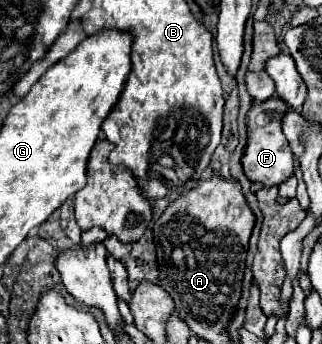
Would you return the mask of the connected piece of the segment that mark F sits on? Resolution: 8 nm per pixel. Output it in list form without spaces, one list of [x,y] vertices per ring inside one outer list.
[[[271,97],[263,103],[255,103],[247,113],[247,145],[243,153],[243,171],[251,183],[259,183],[263,187],[281,185],[293,175],[293,153],[285,135],[281,133],[281,117],[289,107],[283,101]]]

